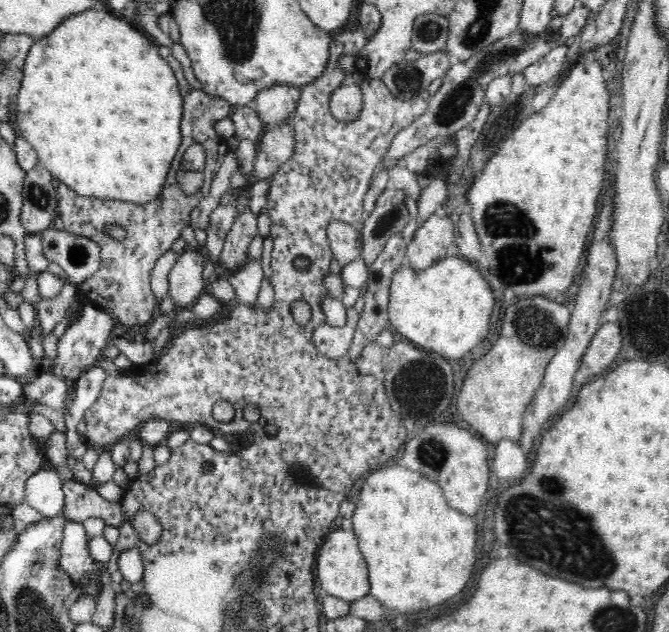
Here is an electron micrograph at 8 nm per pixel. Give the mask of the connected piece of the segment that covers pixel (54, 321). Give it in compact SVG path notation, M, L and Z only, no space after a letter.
M67 281L62 286L60 296L56 298L44 299L33 304L37 314L37 321L40 322L42 336L50 334L58 324L64 324L67 317L66 312L70 304L74 302L74 296L80 293L80 288Z

